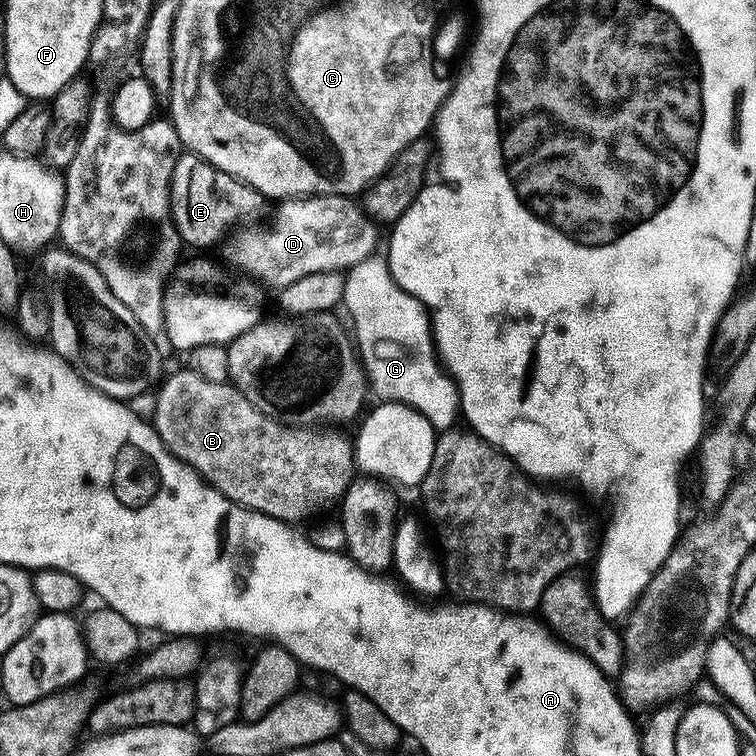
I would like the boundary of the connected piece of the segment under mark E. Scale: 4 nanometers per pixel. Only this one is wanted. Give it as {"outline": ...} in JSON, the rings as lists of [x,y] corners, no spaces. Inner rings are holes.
{"outline":[[[185,151],[178,158],[174,166],[172,175],[172,217],[176,223],[176,229],[180,231],[181,241],[192,248],[208,248],[211,244],[216,244],[243,216],[248,216],[251,212],[256,212],[260,208],[262,197],[260,193],[254,191],[248,184],[241,180],[235,180],[230,174],[218,170],[208,160],[203,160],[201,156],[194,152]]]}

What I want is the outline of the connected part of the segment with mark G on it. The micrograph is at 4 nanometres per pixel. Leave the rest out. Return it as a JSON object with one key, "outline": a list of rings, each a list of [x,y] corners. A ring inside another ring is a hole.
{"outline":[[[383,255],[367,256],[362,262],[347,269],[344,278],[343,307],[348,307],[348,316],[352,319],[351,331],[354,333],[354,344],[364,365],[366,379],[371,391],[380,395],[384,402],[405,404],[418,410],[437,430],[448,430],[458,420],[460,394],[456,391],[456,382],[442,367],[438,359],[436,345],[432,334],[429,313],[418,298],[396,285],[388,273],[388,261]]]}

